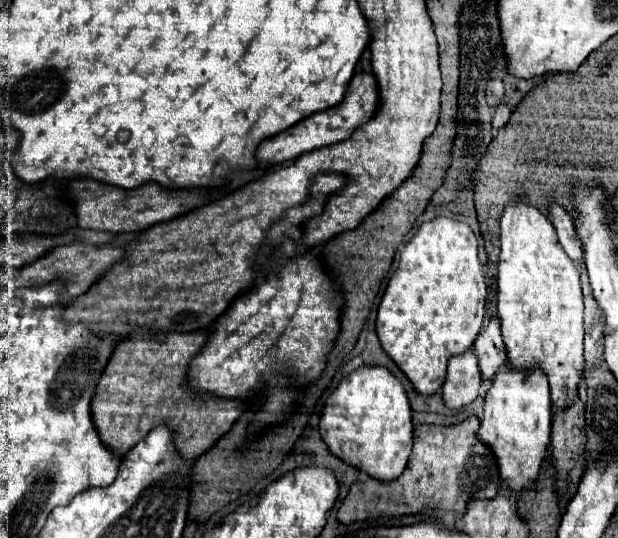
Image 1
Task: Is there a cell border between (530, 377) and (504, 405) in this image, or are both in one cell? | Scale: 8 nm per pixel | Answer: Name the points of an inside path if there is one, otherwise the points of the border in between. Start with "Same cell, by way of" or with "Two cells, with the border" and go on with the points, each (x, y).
Same cell, by way of (522, 391), (505, 406)

